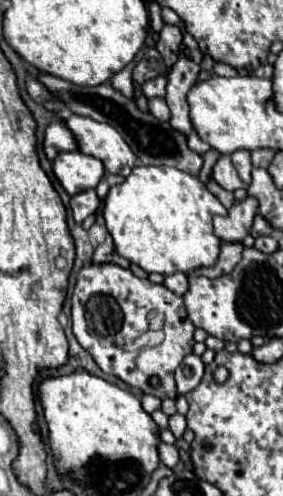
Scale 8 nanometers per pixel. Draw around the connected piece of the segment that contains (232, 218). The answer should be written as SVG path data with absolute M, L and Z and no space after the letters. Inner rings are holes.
M244 198L242 202L234 202L226 216L214 218L214 234L222 242L242 242L252 228L256 212L258 206L254 198Z

